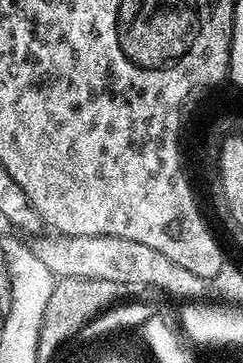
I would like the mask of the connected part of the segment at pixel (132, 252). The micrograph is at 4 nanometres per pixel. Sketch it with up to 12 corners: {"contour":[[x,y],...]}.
{"contour":[[62,235],[36,240],[54,280],[150,287],[210,298],[195,277],[139,241]]}

